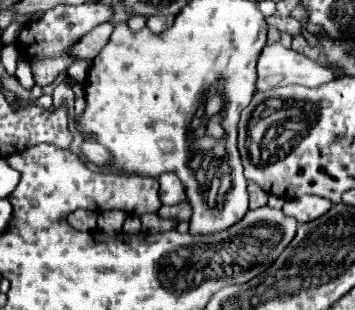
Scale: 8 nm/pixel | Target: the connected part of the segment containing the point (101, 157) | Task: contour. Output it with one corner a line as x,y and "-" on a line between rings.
90,141
82,143
82,155
84,155
86,161
98,163
98,167
108,163
108,159
112,157
112,155
108,155
106,147
100,147
100,143
90,143

